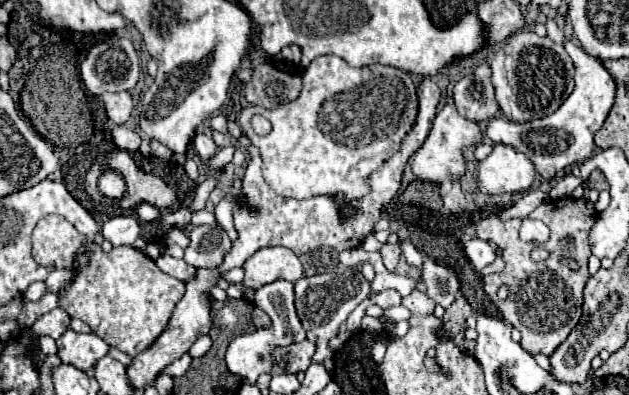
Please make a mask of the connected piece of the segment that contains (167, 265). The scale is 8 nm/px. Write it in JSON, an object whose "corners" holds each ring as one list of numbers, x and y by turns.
{"corners":[[162,254,162,256,156,260,156,264,158,264,158,268,160,268,162,272,166,272,166,274,178,278,178,280,184,280,184,282,190,280,190,278,194,276,194,272,196,272,194,266,188,266,184,260,176,260,176,258,168,256,168,254]]}

